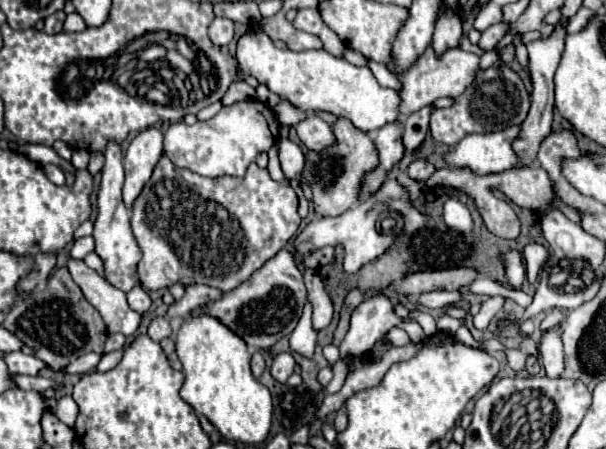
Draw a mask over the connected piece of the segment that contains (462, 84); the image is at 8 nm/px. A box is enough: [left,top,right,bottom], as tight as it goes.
[397,46,479,116]

